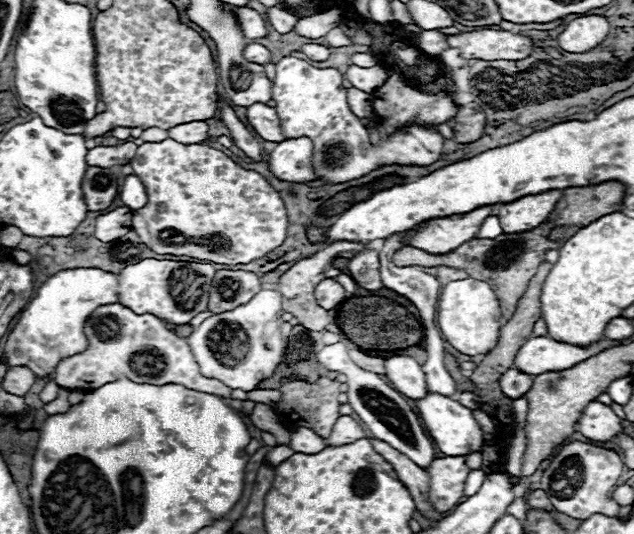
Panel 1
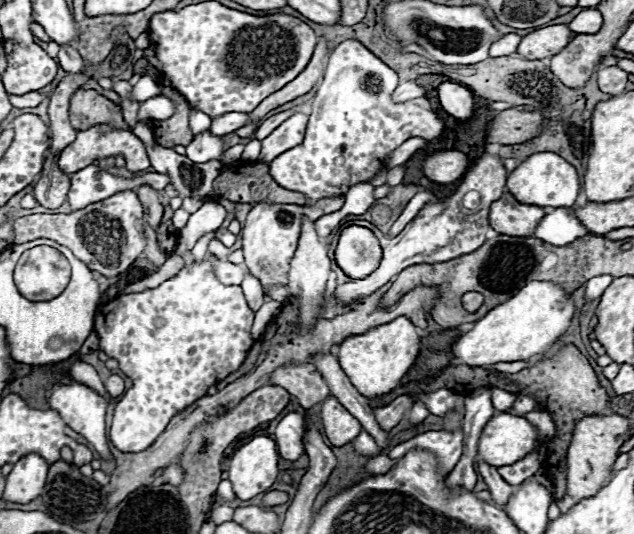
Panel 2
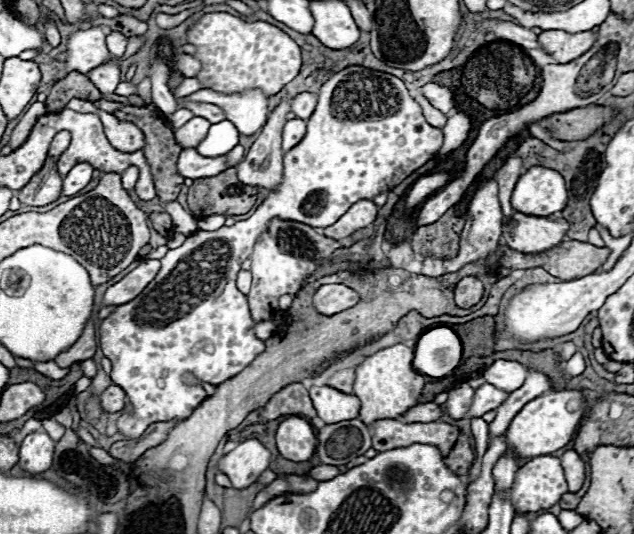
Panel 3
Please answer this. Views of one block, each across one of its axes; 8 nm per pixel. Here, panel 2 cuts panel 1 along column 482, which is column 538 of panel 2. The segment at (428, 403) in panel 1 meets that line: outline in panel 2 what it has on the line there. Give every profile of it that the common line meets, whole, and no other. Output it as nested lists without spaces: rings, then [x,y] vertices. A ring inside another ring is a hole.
[[[508,412],[496,414],[484,426],[478,440],[478,458],[490,466],[510,466],[530,454],[542,436],[526,420]]]

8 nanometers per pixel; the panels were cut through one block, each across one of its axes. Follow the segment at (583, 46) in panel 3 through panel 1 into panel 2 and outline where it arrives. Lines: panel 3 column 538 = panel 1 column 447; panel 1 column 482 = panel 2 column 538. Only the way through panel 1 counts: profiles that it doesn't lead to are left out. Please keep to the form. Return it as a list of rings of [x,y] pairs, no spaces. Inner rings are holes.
[[[564,24],[544,26],[526,34],[518,44],[518,54],[526,60],[542,60],[558,54],[570,42],[570,28]]]

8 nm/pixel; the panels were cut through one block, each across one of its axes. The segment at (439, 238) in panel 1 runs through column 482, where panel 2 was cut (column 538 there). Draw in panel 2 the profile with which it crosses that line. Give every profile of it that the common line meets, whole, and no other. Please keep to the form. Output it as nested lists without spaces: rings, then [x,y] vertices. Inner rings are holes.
[[[504,192],[490,204],[490,226],[506,236],[532,236],[538,220],[544,216],[540,206],[522,204],[510,192]]]

